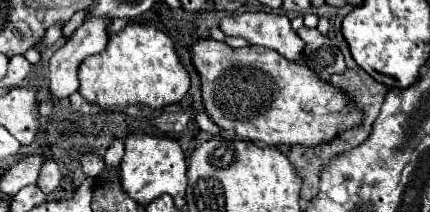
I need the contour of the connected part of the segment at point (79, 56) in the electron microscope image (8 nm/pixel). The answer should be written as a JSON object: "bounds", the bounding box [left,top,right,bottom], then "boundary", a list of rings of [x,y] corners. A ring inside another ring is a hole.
{"bounds":[49,18,111,100],"boundary":[[[89,18],[85,24],[81,24],[75,34],[67,40],[65,46],[61,46],[49,60],[49,92],[51,100],[69,98],[79,88],[77,80],[77,68],[79,64],[91,56],[99,54],[107,46],[107,24],[111,20],[101,18]]]}

